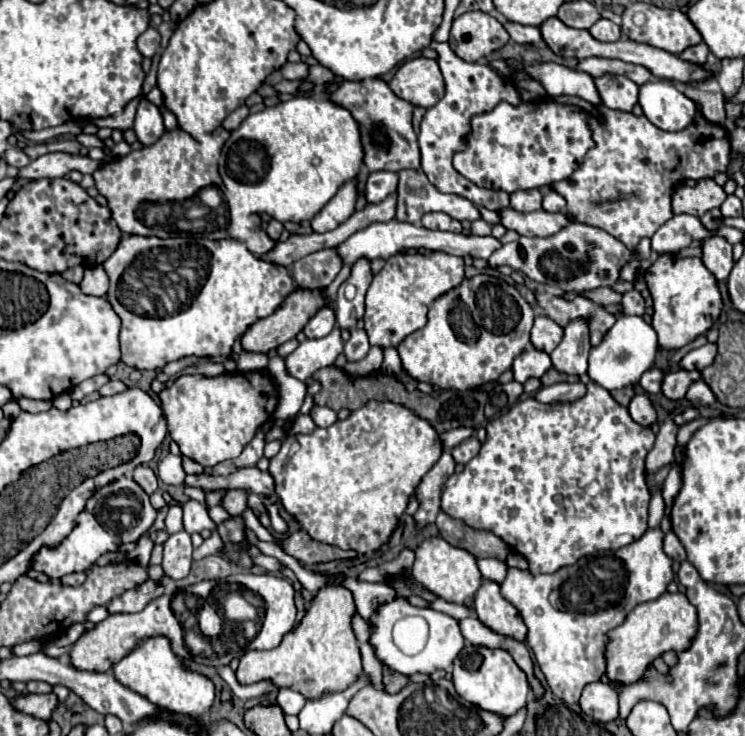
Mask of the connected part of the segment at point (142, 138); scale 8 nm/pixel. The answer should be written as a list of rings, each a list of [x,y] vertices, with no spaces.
[[[145,98],[139,100],[139,108],[137,108],[133,130],[137,134],[137,140],[143,146],[155,144],[163,136],[163,132],[165,132],[159,108],[155,104],[151,104],[149,100],[145,100]]]

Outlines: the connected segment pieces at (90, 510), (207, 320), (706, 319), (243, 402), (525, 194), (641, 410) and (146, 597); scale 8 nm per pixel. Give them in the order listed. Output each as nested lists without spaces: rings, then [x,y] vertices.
[[[123,476],[99,488],[75,520],[71,534],[55,550],[39,550],[35,554],[35,570],[51,578],[61,578],[73,572],[89,570],[95,560],[107,552],[117,550],[121,544],[137,540],[155,522],[157,510],[149,504],[149,494],[131,478]]]
[[[125,234],[117,246],[117,250],[111,254],[111,258],[107,262],[101,264],[105,268],[105,272],[109,274],[111,286],[107,292],[107,300],[111,302],[113,310],[117,312],[117,316],[121,318],[123,326],[121,326],[121,360],[137,370],[159,370],[163,366],[167,366],[169,362],[177,362],[183,358],[201,358],[201,356],[219,356],[219,354],[229,354],[233,344],[237,342],[237,338],[241,338],[245,334],[245,330],[261,320],[271,316],[275,310],[279,310],[279,306],[283,304],[283,300],[293,294],[297,290],[291,274],[287,272],[285,266],[275,266],[275,262],[263,262],[263,258],[251,254],[251,250],[247,250],[247,246],[243,246],[243,242],[227,238],[227,240],[197,240],[197,238],[187,238],[187,236],[179,236],[179,238],[157,238],[157,236],[137,236],[137,234]]]
[[[669,254],[657,256],[657,260],[647,268],[645,282],[655,310],[651,326],[659,336],[659,348],[665,352],[681,350],[707,334],[723,310],[717,278],[705,268],[701,258],[679,258],[671,262]]]
[[[247,372],[247,374],[221,374],[217,378],[207,376],[181,376],[173,382],[173,386],[159,394],[163,410],[167,414],[167,426],[171,438],[179,444],[183,456],[191,456],[203,466],[215,466],[225,460],[235,460],[241,456],[243,448],[255,436],[257,428],[269,420],[275,412],[277,404],[277,388],[273,380],[261,372]]]
[[[519,190],[511,194],[511,208],[519,212],[541,210],[541,190]]]
[[[633,396],[627,410],[629,410],[631,418],[641,426],[651,426],[657,420],[657,412],[651,406],[647,396]]]
[[[149,580],[149,582],[133,588],[133,590],[127,590],[127,592],[121,594],[119,598],[115,598],[115,600],[107,606],[107,610],[109,610],[109,614],[139,612],[139,610],[143,610],[153,598],[157,598],[157,596],[161,596],[161,594],[163,594],[161,586],[159,586],[157,582],[153,582],[153,580]]]

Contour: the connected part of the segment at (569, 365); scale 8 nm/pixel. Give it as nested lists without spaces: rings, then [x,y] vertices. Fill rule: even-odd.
[[[571,322],[565,326],[565,334],[561,344],[549,354],[553,360],[553,368],[563,374],[585,374],[587,372],[587,354],[591,350],[587,338],[587,322]]]

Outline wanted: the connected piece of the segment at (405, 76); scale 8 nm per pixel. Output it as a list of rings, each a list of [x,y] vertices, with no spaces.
[[[423,56],[411,58],[401,64],[389,86],[399,98],[423,108],[435,106],[445,94],[445,82],[437,60]]]

